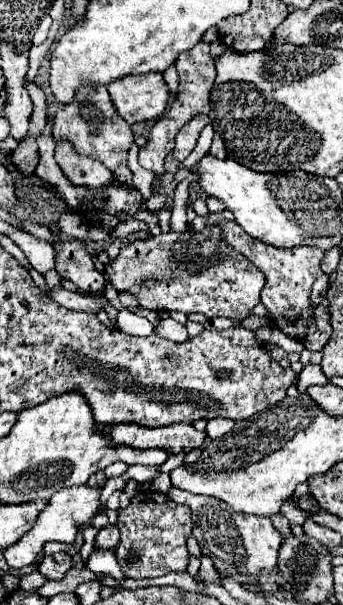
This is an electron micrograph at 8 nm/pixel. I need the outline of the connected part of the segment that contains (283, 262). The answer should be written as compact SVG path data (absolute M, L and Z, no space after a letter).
M221 220L219 228L223 230L223 240L239 250L249 262L253 262L263 274L265 274L265 286L261 290L261 304L267 308L269 316L273 320L283 318L293 330L281 330L289 338L303 340L307 336L311 318L313 318L313 306L311 306L311 288L317 278L323 276L321 262L325 258L323 250L317 250L313 246L295 246L291 250L279 250L275 246L267 246L265 242L259 242L251 238L237 222Z

